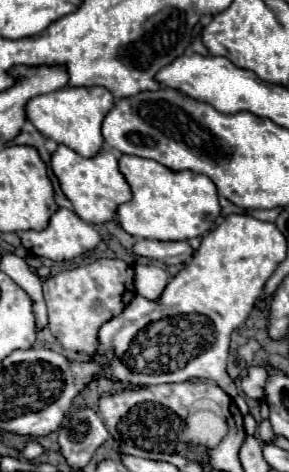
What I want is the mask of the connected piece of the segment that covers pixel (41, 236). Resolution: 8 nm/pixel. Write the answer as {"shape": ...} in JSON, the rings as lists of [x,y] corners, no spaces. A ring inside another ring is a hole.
{"shape":[[[57,208],[53,212],[47,228],[43,228],[43,230],[25,230],[25,232],[19,234],[19,238],[21,238],[23,248],[31,256],[49,258],[49,260],[55,260],[55,262],[63,262],[63,260],[71,260],[75,256],[81,256],[83,252],[93,250],[101,240],[99,232],[91,224],[83,222],[73,210],[67,210],[67,208]]]}

